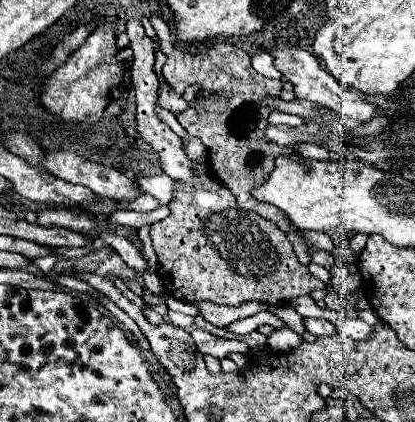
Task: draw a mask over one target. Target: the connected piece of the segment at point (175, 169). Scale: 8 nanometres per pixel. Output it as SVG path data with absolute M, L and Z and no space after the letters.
M129 19L125 27L129 47L133 49L131 81L137 97L137 133L145 143L159 151L163 171L177 183L173 199L169 201L169 217L153 223L149 229L159 259L157 273L165 291L175 299L189 303L211 301L219 305L241 305L243 301L261 301L265 305L287 305L293 297L325 289L325 283L313 277L309 269L297 261L285 233L277 229L273 221L237 207L233 195L219 179L193 171L193 161L187 159L181 137L177 137L155 113L159 79L153 71L153 43L137 19Z

